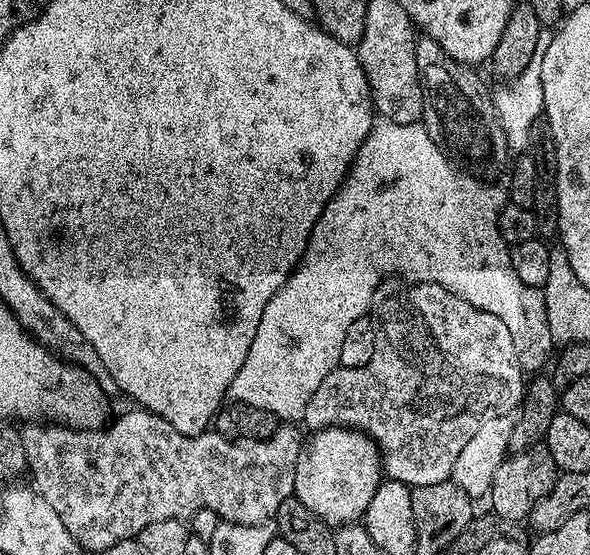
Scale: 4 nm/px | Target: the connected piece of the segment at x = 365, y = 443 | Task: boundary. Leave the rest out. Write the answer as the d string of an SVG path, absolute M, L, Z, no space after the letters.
M343 425L317 429L311 436L309 441L307 438L303 442L298 455L298 467L294 475L294 495L308 510L313 511L316 517L330 526L339 527L361 520L382 480L382 454L376 442L367 433Z

